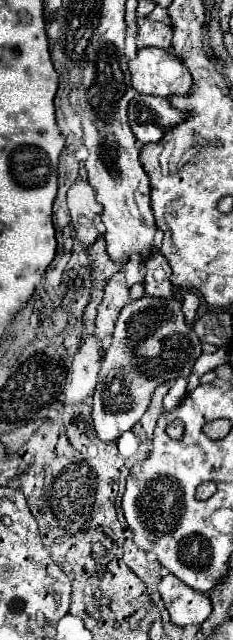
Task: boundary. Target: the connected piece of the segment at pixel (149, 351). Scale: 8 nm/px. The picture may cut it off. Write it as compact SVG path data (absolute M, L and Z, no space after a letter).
M142 297L128 303L116 321L112 345L102 357L102 369L98 373L92 407L96 435L104 443L118 441L124 431L140 421L156 385L176 379L176 373L188 377L200 353L200 339L192 327L184 325L180 299L160 301L156 297Z

